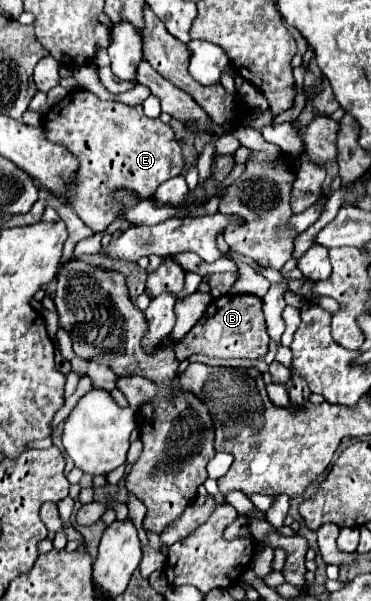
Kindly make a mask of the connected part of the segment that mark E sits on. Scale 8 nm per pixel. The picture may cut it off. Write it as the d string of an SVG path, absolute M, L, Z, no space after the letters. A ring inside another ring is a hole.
M75 89L63 97L43 121L49 141L65 145L79 159L77 185L67 193L67 203L95 231L105 231L117 217L109 205L113 189L133 189L137 197L151 197L167 179L181 175L185 161L171 125L161 119L149 119L143 107L127 107L115 101L101 101L89 91ZM49 125L49 133L47 133Z

